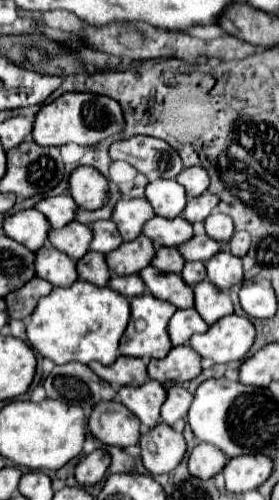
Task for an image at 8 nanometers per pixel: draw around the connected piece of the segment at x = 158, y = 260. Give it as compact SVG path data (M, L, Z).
M159 247L151 259L151 265L165 273L179 273L183 269L183 259L175 247Z

